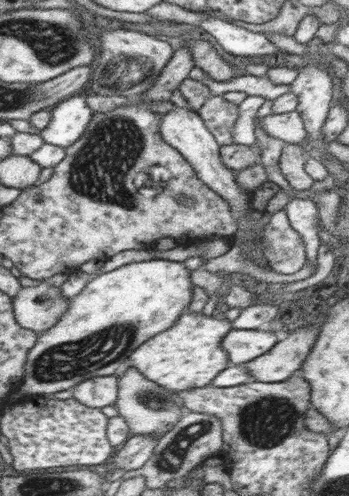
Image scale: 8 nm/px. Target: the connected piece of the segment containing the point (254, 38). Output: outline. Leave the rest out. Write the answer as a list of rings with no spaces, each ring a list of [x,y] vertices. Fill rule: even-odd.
[[[207,18],[200,23],[201,28],[213,35],[213,38],[223,47],[223,49],[230,55],[240,57],[256,57],[256,56],[277,56],[279,48],[275,47],[273,43],[267,40],[264,33],[255,33],[237,26],[233,23],[223,21],[223,19]]]

